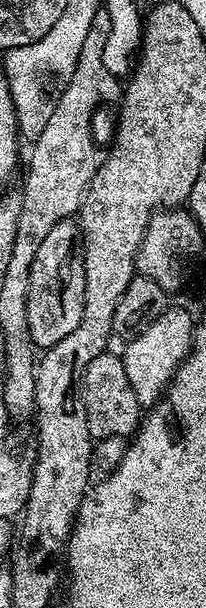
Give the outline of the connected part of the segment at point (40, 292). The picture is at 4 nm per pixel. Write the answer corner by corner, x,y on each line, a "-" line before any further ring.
75,220
58,222
42,245
30,267
28,293
28,329
33,346
47,350
66,339
79,327
83,307
82,230

